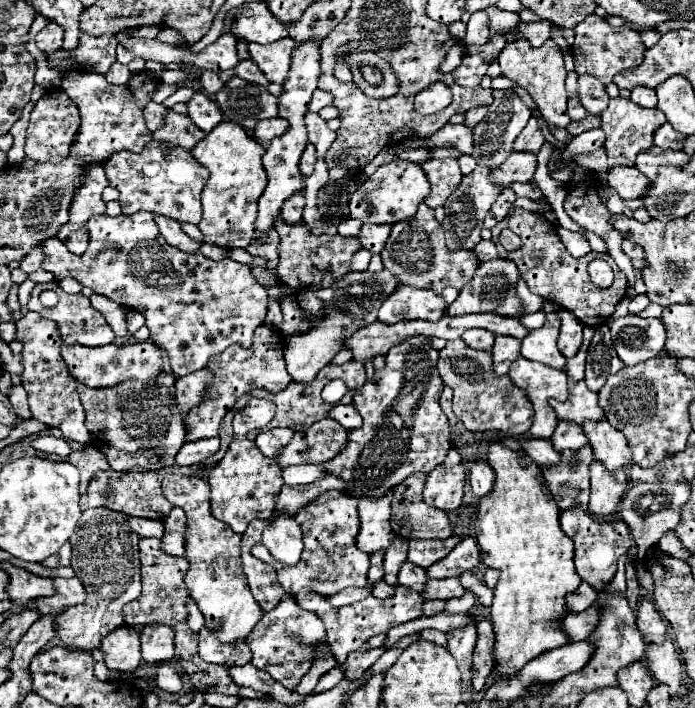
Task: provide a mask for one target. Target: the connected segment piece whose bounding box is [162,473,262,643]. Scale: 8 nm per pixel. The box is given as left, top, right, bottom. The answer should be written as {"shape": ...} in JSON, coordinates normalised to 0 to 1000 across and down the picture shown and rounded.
{"shape":[[[239,671],[233,679],[233,696],[247,710],[265,719],[268,725],[268,790],[273,792],[273,804],[268,809],[268,829],[285,860],[296,871],[296,883],[308,886],[311,877],[319,877],[319,886],[311,900],[319,908],[337,908],[342,903],[354,903],[365,883],[374,877],[377,863],[365,849],[354,812],[345,795],[345,756],[337,753],[325,739],[314,736],[302,725],[302,688],[288,674],[262,674],[262,671]]]}

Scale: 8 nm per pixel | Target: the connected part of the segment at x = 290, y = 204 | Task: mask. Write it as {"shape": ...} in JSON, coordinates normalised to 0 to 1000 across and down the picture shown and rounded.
{"shape":[[[435,273],[420,275],[420,281],[412,281],[412,284],[409,284],[409,292],[403,295],[406,306],[412,309],[412,315],[417,315],[417,318],[432,315],[432,312],[435,312],[437,290],[440,290],[440,284],[437,284],[437,275],[435,275]]]}

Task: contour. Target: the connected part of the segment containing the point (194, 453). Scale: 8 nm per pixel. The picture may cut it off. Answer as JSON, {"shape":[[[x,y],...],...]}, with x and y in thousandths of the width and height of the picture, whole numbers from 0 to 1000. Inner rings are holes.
{"shape":[[[305,617],[305,620],[288,620],[279,626],[265,626],[265,631],[256,637],[253,657],[288,657],[294,654],[302,643],[308,643],[317,631],[317,620]]]}

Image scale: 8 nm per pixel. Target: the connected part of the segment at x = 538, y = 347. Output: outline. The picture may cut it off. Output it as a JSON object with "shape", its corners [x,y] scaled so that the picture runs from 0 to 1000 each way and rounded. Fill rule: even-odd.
{"shape":[[[788,442],[786,456],[751,479],[751,501],[763,510],[777,510],[797,521],[812,521],[814,504],[800,490],[806,459],[806,448],[800,442]]]}

